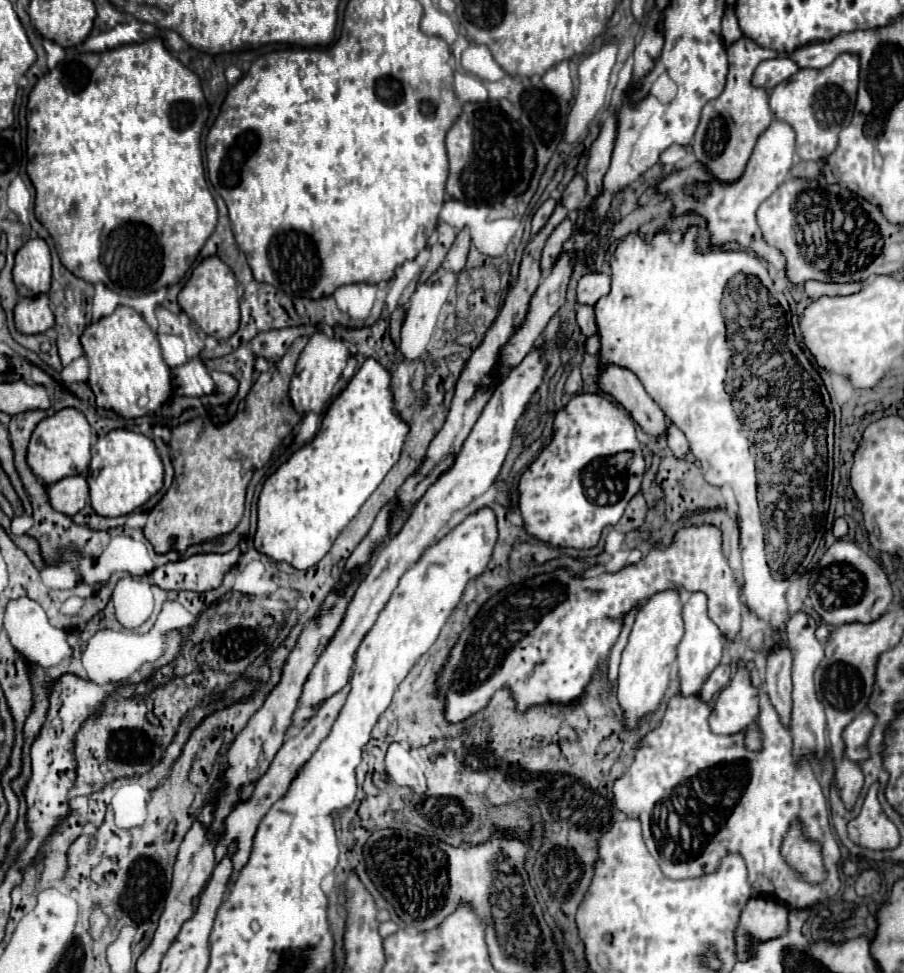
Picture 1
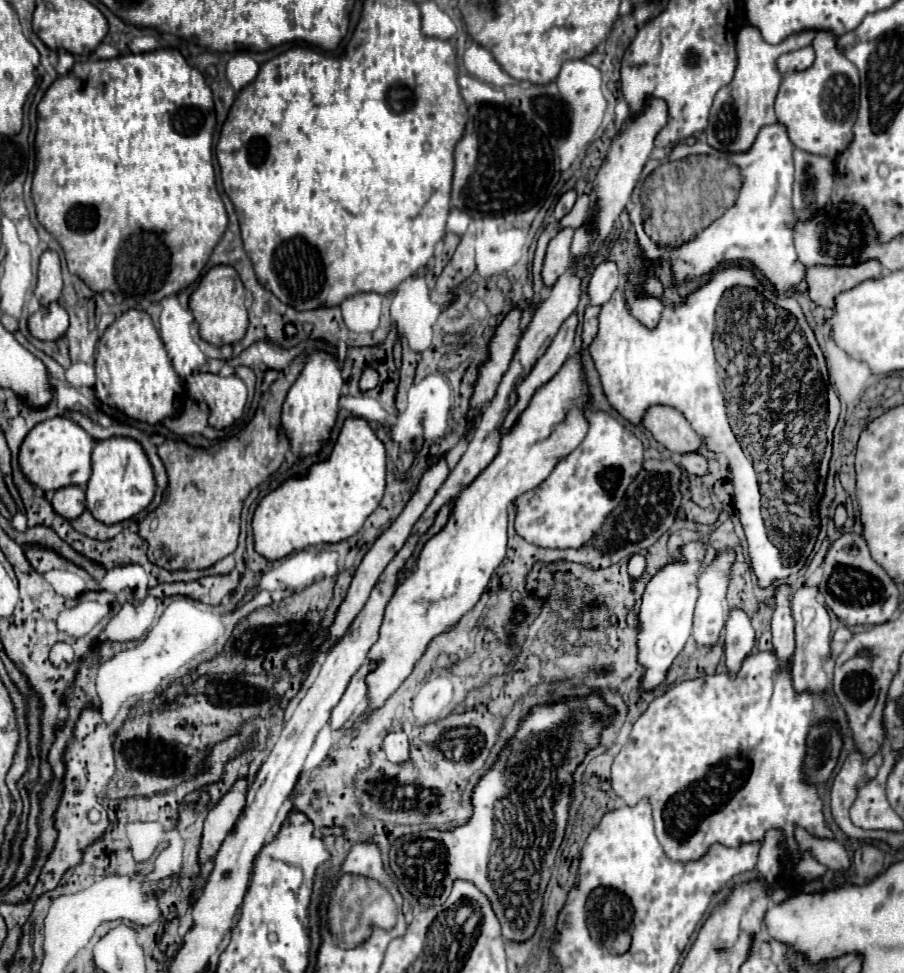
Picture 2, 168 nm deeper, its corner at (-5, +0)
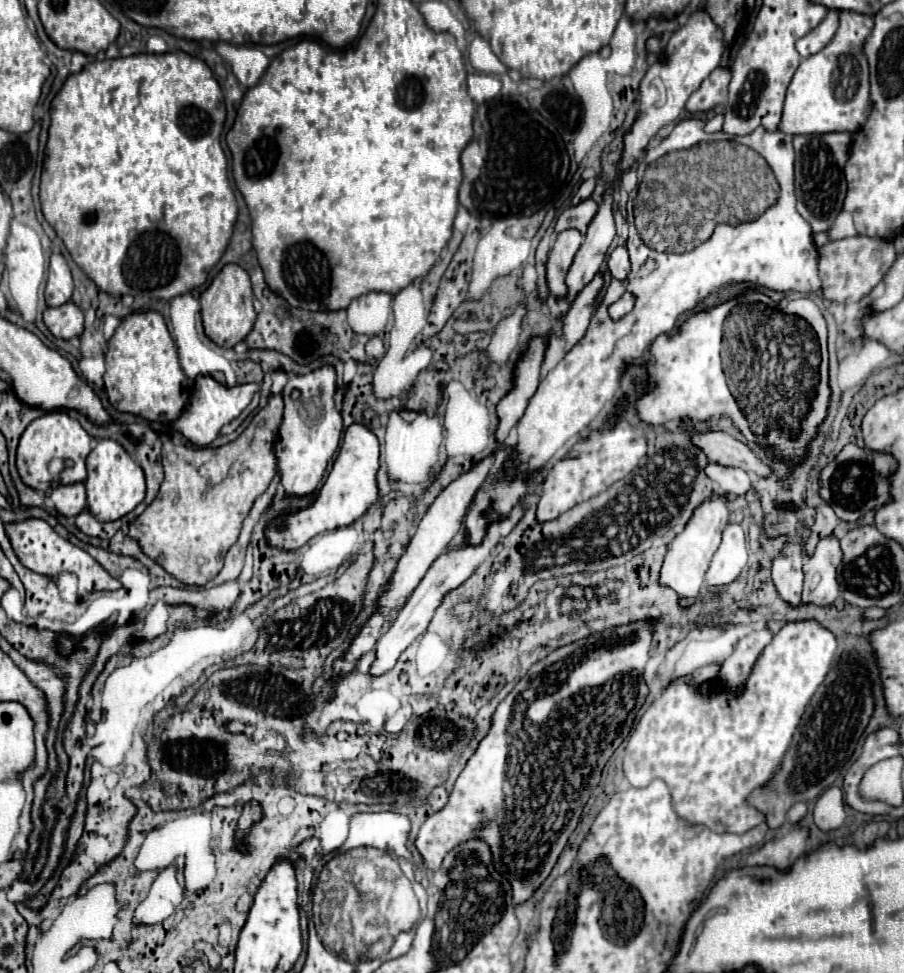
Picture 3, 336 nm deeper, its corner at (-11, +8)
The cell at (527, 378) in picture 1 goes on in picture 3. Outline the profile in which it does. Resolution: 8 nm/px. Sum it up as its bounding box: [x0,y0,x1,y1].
[560,274,602,352]

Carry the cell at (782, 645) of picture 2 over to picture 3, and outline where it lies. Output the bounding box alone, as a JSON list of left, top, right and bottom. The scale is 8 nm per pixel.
[772,544,802,608]

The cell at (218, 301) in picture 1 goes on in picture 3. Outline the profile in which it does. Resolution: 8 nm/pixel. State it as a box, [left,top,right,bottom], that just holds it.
[200,264,256,348]

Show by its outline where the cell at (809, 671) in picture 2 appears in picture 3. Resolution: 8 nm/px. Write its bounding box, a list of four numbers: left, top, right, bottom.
[802,536,842,606]

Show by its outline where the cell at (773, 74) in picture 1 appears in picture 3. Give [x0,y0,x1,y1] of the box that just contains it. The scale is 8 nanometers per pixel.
[796,10,838,58]

